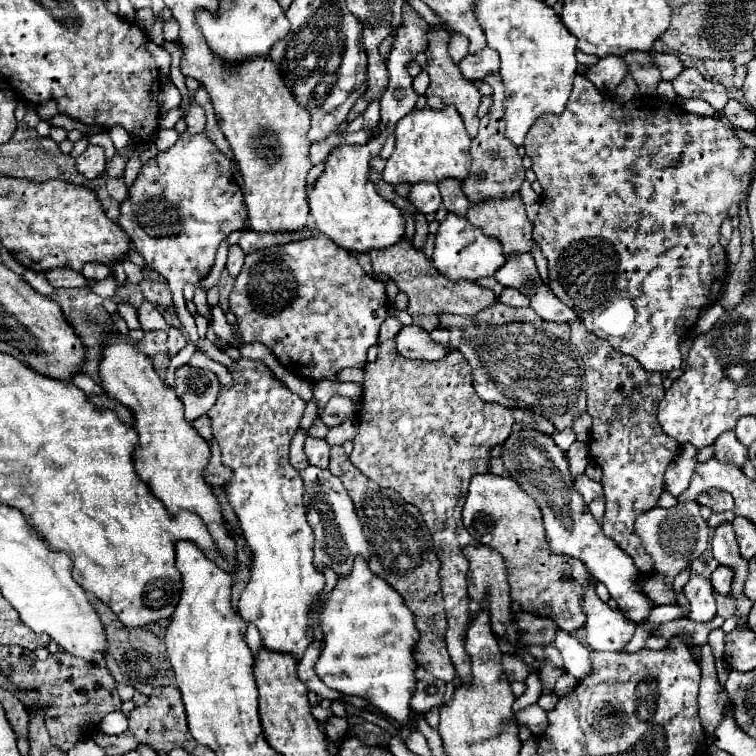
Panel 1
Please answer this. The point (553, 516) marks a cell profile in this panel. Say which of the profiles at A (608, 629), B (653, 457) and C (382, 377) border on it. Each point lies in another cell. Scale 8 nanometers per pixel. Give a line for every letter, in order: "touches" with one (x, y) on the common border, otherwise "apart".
A: touches (627, 617)
B: touches (622, 549)
C: touches (507, 438)

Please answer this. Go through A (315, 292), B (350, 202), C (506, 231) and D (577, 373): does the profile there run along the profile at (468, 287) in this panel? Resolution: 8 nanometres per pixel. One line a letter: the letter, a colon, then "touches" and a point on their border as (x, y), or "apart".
A: touches (379, 275)
B: touches (387, 247)
C: apart
D: touches (467, 314)

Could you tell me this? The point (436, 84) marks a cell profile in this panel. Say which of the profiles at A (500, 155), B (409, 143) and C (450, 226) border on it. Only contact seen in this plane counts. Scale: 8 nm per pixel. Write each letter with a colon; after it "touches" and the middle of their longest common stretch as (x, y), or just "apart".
A: touches (477, 130)
B: touches (457, 113)
C: apart

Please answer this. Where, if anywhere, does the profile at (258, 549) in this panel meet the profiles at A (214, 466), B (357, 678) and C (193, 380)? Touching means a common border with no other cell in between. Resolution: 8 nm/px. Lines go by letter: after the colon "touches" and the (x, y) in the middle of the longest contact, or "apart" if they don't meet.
A: touches (221, 460)
B: touches (310, 610)
C: touches (215, 401)

